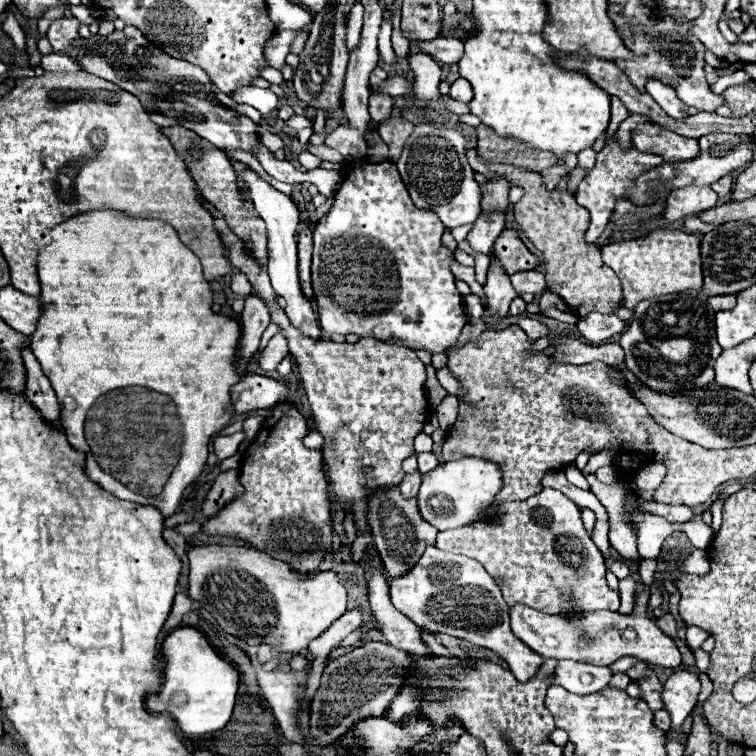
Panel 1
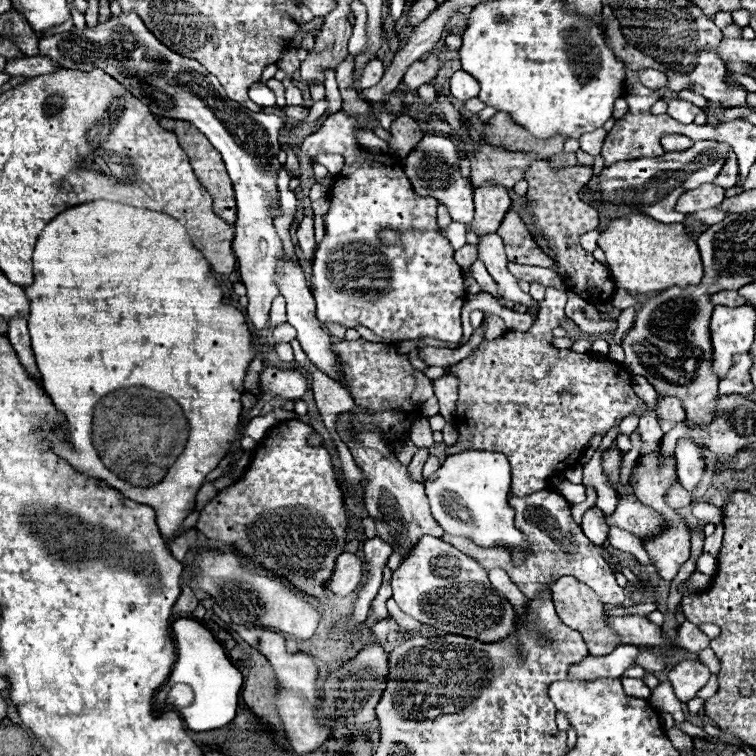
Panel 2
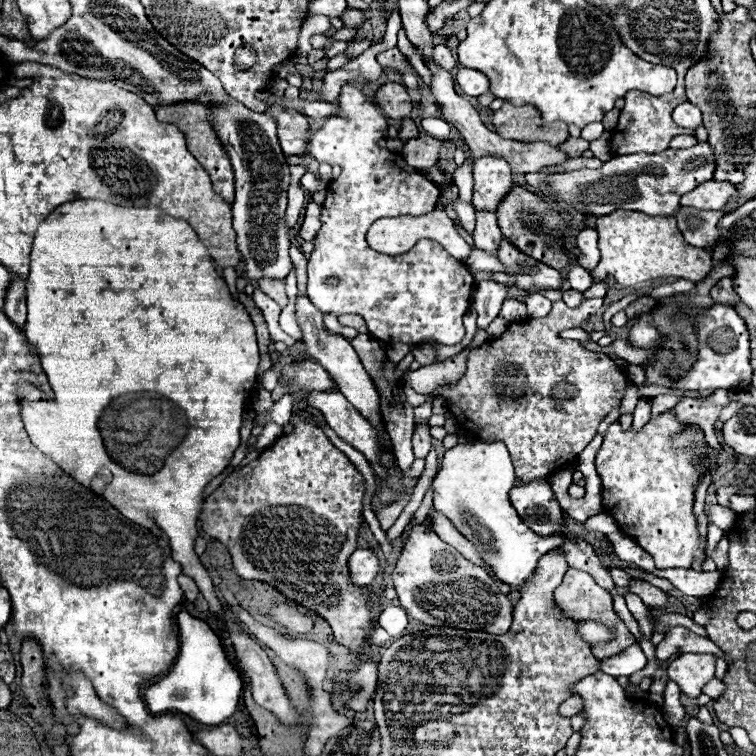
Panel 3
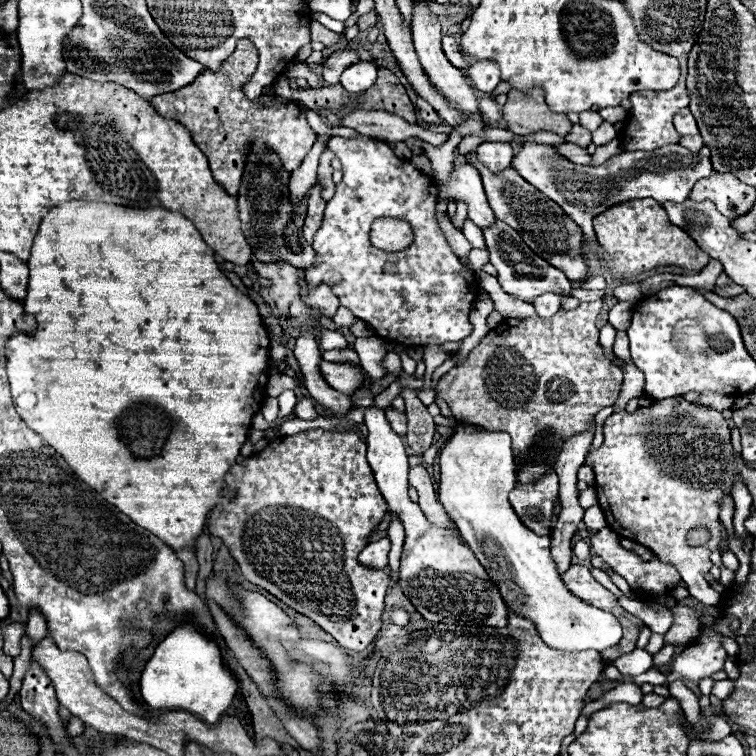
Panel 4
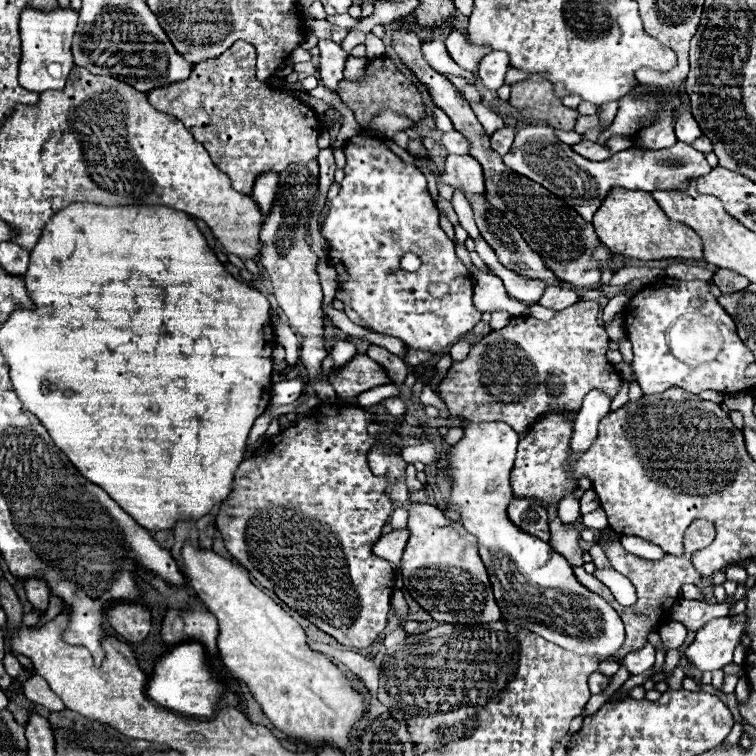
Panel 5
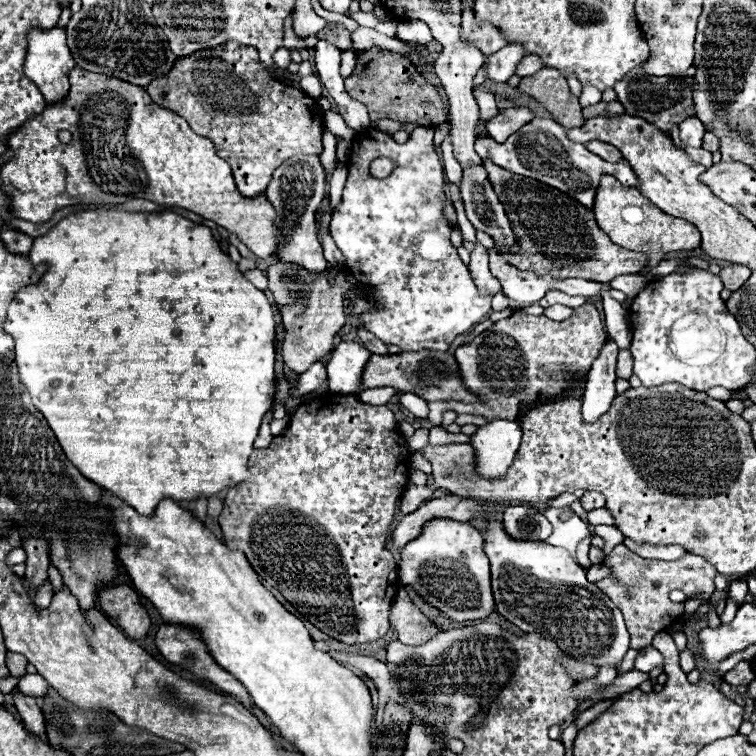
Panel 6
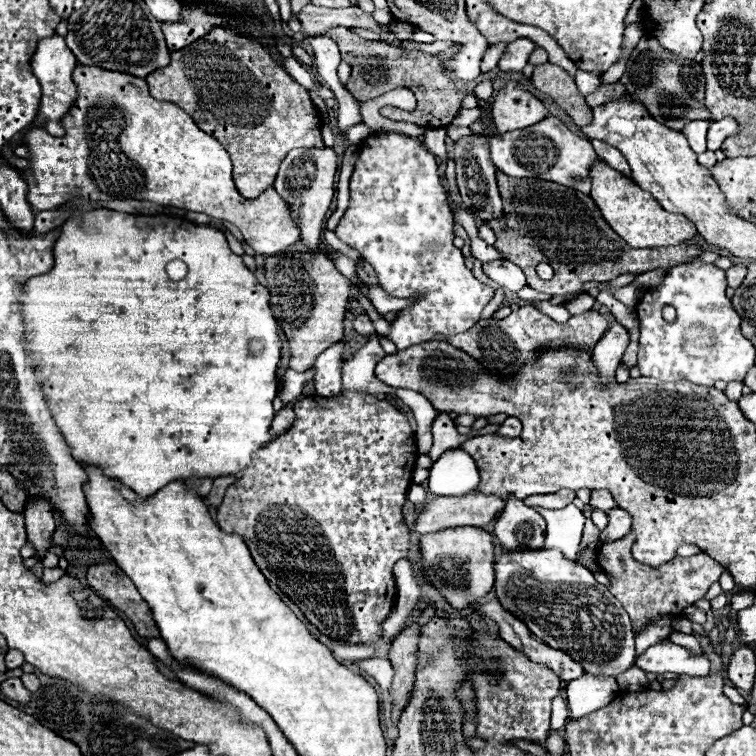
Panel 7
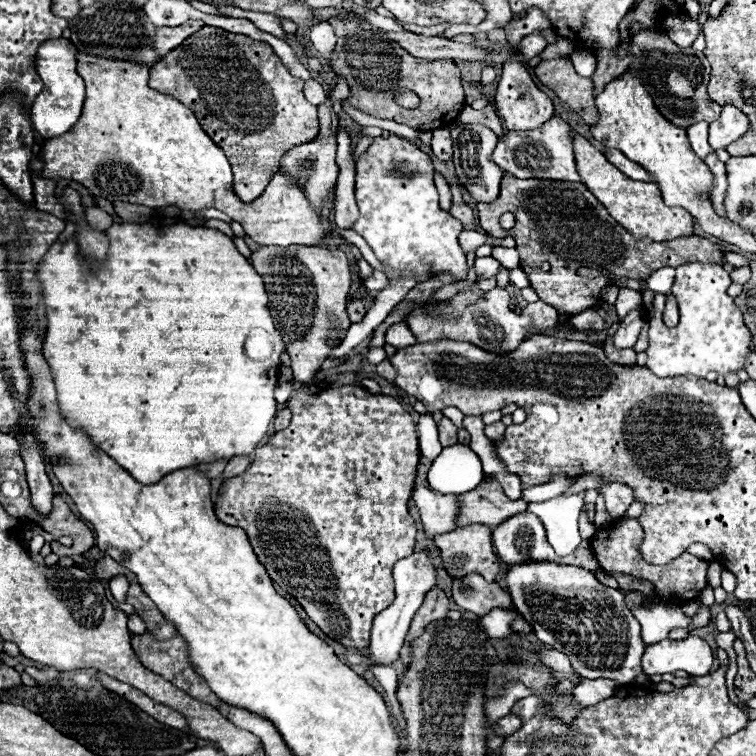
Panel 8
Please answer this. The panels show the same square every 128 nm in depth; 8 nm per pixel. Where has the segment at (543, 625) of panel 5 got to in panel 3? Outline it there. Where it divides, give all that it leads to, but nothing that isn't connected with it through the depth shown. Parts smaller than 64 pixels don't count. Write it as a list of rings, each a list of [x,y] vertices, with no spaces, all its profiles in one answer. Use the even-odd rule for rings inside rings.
[[[458,436],[458,444],[446,450],[442,466],[434,478],[434,508],[448,516],[476,546],[478,554],[494,570],[498,580],[512,590],[520,590],[520,586],[534,576],[538,560],[548,550],[562,546],[564,536],[538,536],[522,524],[508,500],[514,482],[514,466],[504,442],[482,442]],[[604,512],[594,516],[594,518],[588,518],[584,522],[584,530],[588,532],[598,532],[598,534],[612,534],[612,532],[618,532],[618,526],[614,524],[614,520],[610,520]],[[596,620],[576,622],[576,634],[588,644],[602,644],[602,642],[614,640],[614,630]]]

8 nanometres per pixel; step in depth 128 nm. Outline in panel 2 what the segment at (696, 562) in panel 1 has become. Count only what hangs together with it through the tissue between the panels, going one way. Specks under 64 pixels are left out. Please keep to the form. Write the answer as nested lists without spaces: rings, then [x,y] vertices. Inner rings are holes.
[[[702,554],[700,560],[698,560],[696,570],[702,572],[702,574],[708,574],[708,576],[714,576],[716,574],[716,566],[718,566],[718,560],[716,558],[712,558],[710,554]]]

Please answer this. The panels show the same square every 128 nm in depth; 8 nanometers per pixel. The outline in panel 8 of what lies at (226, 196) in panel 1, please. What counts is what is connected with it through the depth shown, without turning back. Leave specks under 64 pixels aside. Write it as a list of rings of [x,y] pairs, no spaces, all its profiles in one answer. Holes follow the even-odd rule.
[[[202,26],[150,68],[148,84],[196,112],[206,134],[224,150],[234,174],[232,190],[242,202],[264,192],[290,146],[318,134],[318,112],[302,94],[304,80],[288,72],[270,44],[244,34]]]

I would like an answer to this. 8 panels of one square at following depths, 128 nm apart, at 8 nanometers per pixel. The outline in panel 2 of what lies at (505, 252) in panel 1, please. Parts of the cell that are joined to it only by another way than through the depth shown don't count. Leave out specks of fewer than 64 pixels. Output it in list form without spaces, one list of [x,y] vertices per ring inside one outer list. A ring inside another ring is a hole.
[[[510,208],[506,212],[506,216],[496,232],[504,240],[510,262],[518,262],[518,264],[526,264],[526,266],[542,266],[542,268],[554,266],[554,260],[548,254],[544,254],[544,250],[536,244],[534,236],[522,222],[516,208]]]

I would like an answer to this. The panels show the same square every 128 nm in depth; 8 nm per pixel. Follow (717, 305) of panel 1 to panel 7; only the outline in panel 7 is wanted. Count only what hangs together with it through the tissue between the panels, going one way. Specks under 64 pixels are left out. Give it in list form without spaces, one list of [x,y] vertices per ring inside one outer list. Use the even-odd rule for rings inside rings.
[[[744,264],[732,266],[730,270],[726,270],[726,276],[728,276],[728,286],[738,288],[738,284],[742,284],[742,280],[744,280],[744,276],[746,276],[746,266],[744,266]]]

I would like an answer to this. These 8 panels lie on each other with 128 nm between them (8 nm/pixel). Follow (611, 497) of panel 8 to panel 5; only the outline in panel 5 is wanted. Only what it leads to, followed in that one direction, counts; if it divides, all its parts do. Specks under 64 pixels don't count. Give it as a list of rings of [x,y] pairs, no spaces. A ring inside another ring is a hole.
[[[586,490],[584,496],[580,498],[580,512],[588,514],[588,512],[594,512],[598,508],[600,508],[600,500],[598,500],[596,492],[594,490]]]

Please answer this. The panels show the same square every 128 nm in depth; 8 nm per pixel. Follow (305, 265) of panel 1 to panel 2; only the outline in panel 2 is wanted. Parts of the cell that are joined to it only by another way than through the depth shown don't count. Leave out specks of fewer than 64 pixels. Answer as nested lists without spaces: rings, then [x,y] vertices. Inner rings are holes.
[[[304,216],[304,220],[298,226],[296,236],[306,260],[310,260],[314,254],[314,216]]]

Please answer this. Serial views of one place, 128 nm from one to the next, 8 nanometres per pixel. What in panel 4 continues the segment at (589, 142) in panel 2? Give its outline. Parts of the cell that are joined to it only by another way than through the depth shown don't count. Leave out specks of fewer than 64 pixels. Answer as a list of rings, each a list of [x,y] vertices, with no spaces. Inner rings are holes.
[[[588,110],[588,112],[582,112],[582,114],[580,114],[580,124],[594,132],[594,130],[602,124],[602,118],[600,118],[600,114],[598,114],[598,112]]]

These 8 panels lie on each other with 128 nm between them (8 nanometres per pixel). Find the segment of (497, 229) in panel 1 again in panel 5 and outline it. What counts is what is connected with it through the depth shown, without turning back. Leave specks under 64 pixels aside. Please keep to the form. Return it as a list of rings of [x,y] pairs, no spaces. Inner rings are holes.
[[[504,126],[504,128],[496,130],[496,132],[492,134],[492,138],[490,138],[492,148],[494,148],[500,156],[504,156],[506,152],[510,152],[512,142],[514,142],[514,136],[516,136],[516,128],[514,128],[514,126]]]

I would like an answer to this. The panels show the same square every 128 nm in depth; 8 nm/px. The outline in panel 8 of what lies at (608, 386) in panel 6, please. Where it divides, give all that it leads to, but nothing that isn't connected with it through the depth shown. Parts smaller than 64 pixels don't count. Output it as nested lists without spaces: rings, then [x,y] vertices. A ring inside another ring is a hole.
[[[638,304],[638,308],[634,308],[632,312],[628,312],[624,316],[624,320],[620,322],[620,328],[614,336],[614,344],[616,348],[632,348],[636,344],[636,338],[642,330],[642,326],[648,322],[648,314],[644,310],[642,304]]]

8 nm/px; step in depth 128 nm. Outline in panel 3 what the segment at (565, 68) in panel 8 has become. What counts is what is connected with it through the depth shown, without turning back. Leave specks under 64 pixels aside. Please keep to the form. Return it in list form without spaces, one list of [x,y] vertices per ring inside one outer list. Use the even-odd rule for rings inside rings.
[[[504,102],[504,106],[494,112],[492,124],[496,126],[496,132],[508,140],[548,142],[560,146],[568,138],[568,126],[564,122],[544,122],[540,110],[532,104],[514,106]]]

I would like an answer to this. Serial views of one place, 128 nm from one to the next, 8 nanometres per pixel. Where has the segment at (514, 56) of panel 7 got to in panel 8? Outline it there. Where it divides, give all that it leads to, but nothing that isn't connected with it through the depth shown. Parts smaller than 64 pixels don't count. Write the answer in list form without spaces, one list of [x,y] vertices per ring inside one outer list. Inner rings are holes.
[[[532,32],[530,36],[526,36],[526,38],[522,40],[522,44],[518,46],[518,50],[520,50],[520,54],[522,54],[524,60],[530,60],[530,58],[538,56],[546,46],[548,46],[548,42],[546,42],[546,38],[542,36],[542,32]]]

